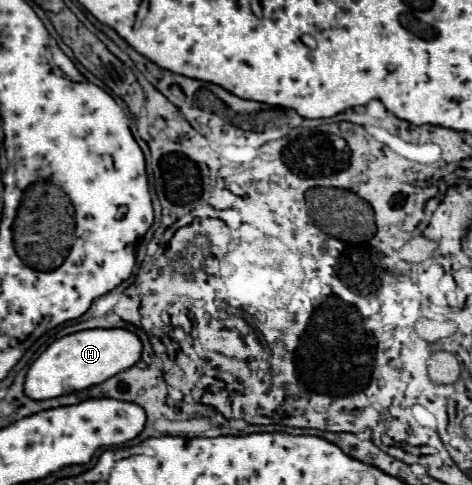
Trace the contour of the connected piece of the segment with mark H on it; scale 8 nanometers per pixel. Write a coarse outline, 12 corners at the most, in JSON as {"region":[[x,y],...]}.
{"region":[[128,329],[54,341],[28,369],[24,393],[52,399],[132,367]]}

